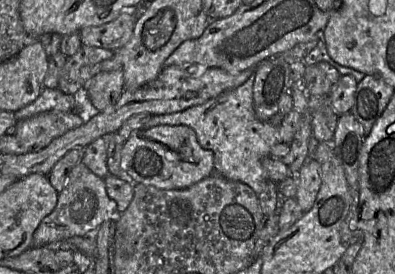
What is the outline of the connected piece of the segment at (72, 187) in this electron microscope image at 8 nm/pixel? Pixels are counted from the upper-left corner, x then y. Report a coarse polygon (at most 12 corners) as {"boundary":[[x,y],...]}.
{"boundary":[[80,162],[32,247],[53,248],[116,222],[104,179]]}

